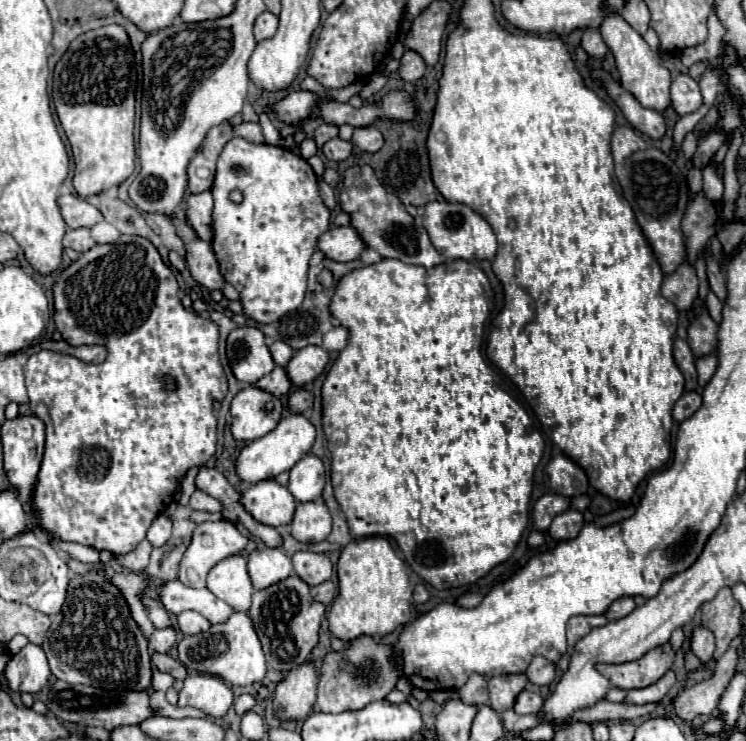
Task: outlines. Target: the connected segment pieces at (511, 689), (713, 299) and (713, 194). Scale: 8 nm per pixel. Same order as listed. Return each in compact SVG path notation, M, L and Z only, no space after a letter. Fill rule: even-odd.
M497 675L489 679L489 705L493 711L503 713L513 707L513 699L525 689L527 679L519 675Z
M709 291L709 295L707 295L707 299L705 299L705 303L707 303L707 309L709 309L709 315L719 323L721 321L721 307L723 307L723 303L721 303L721 299L713 293L713 291Z
M713 165L703 169L703 195L707 201L719 201L723 197L723 181L717 177Z

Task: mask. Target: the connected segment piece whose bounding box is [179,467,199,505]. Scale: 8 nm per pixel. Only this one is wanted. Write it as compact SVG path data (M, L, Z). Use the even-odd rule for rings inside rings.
M193 467L189 469L185 477L181 482L182 494L179 503L181 505L187 505L189 503L192 493L196 490L195 487L195 477L199 472L199 467Z

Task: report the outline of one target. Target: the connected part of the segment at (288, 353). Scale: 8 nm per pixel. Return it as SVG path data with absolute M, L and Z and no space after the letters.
M267 341L267 347L269 347L269 351L271 351L273 361L275 361L279 367L285 367L285 365L289 363L289 359L293 357L293 349L291 349L287 343Z

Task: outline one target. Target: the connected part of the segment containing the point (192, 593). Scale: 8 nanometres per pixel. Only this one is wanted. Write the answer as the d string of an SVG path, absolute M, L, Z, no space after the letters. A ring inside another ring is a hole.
M167 581L163 587L159 585L157 591L163 607L175 615L191 609L201 613L215 625L215 623L225 623L233 613L233 609L225 601L217 599L209 589L193 589L183 585L181 581Z

